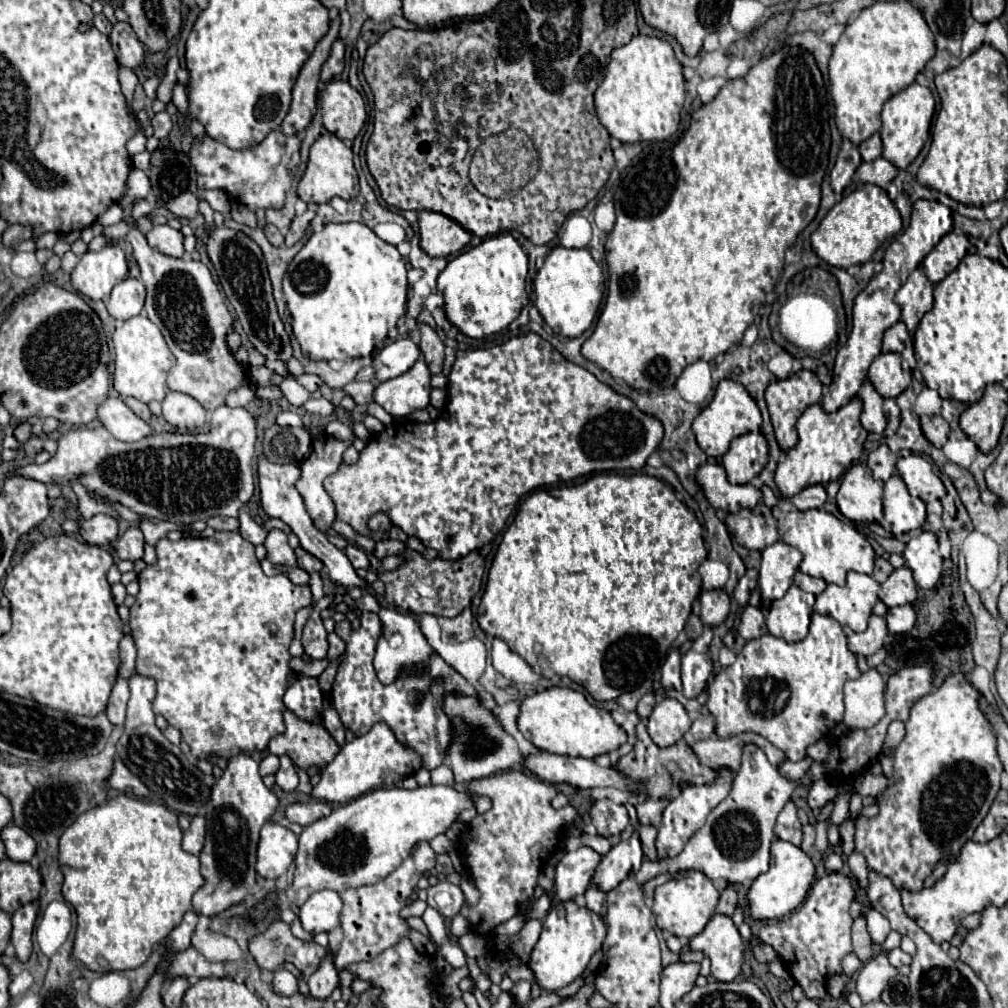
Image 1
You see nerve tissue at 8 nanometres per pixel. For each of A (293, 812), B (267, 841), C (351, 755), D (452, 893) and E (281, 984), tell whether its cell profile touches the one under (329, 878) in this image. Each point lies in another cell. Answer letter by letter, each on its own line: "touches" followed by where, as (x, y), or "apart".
A: touches (320, 818)
B: touches (297, 849)
C: touches (363, 794)
D: apart
E: apart

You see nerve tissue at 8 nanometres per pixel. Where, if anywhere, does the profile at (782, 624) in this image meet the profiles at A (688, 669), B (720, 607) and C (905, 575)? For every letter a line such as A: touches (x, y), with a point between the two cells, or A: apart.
A: apart
B: apart
C: apart

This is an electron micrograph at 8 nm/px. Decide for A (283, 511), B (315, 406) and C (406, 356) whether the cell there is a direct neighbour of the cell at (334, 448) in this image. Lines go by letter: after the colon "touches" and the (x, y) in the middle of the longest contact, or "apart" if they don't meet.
A: touches (304, 503)
B: apart
C: apart

